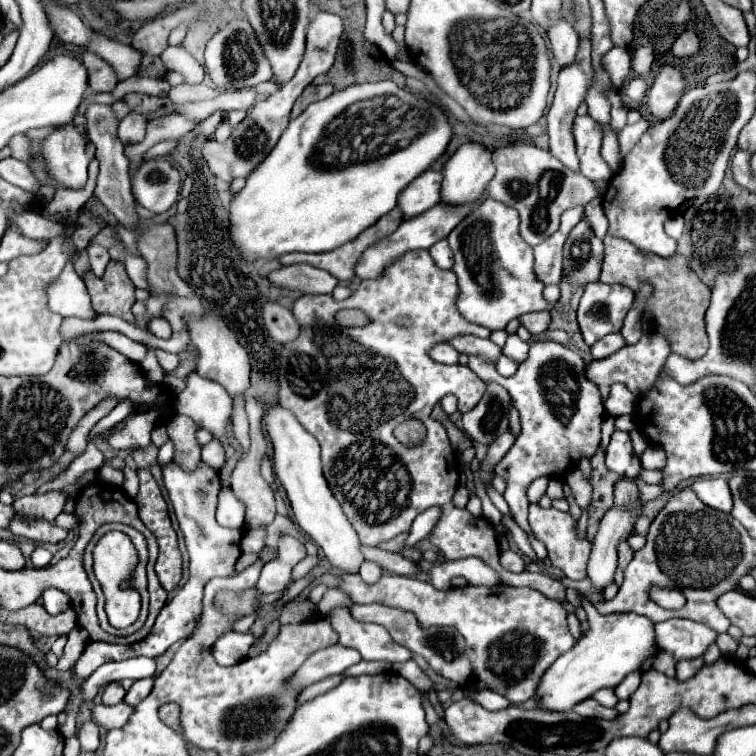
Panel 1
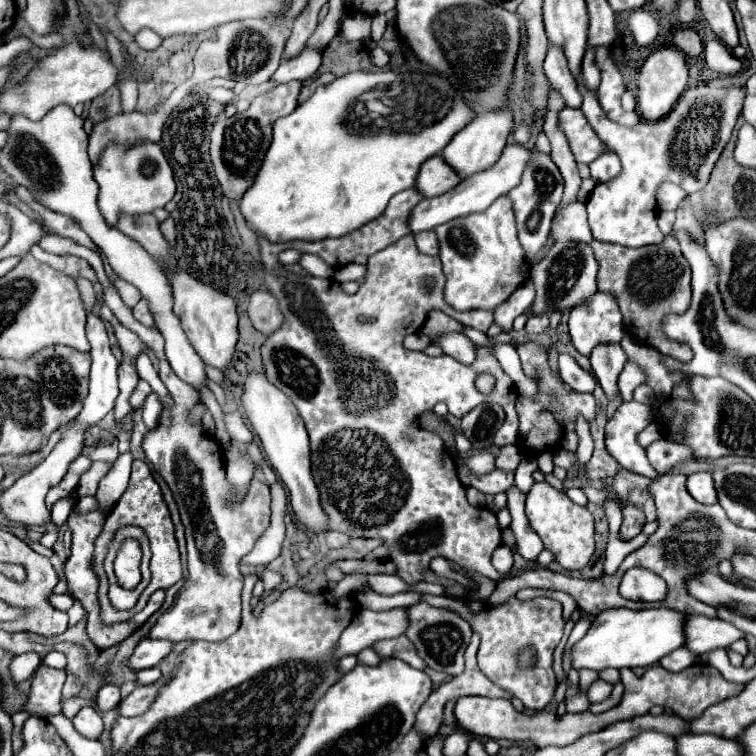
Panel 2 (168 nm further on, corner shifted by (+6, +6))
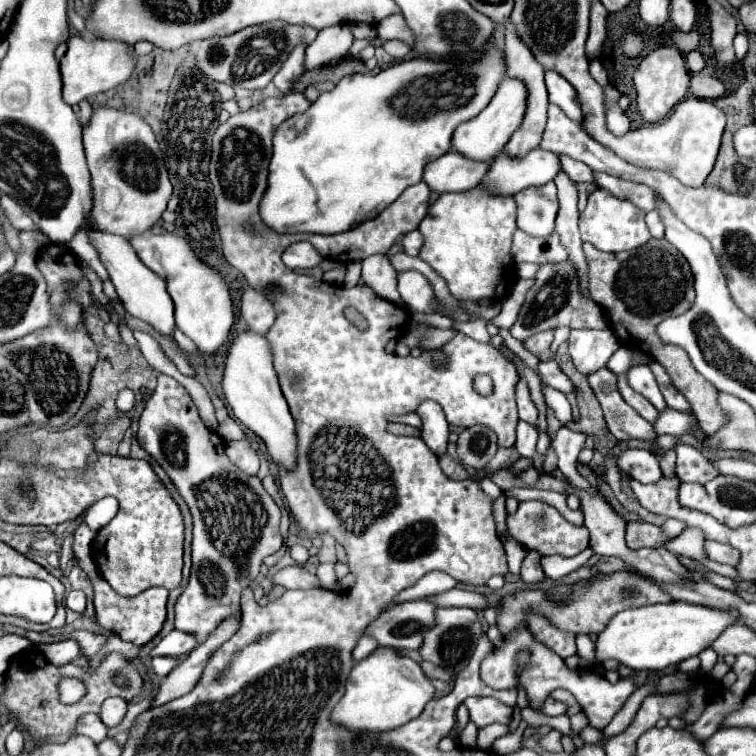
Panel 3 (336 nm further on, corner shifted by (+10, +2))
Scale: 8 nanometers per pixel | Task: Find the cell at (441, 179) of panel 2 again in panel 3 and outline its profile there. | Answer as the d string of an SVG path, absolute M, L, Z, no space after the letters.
M447 152L425 166L423 182L437 194L465 192L479 184L489 164L491 162L473 162L457 152Z

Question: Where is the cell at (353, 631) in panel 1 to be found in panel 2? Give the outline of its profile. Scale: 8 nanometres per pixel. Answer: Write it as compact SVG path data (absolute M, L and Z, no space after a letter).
M399 636L399 638L393 638L393 640L381 640L381 642L373 644L373 648L377 650L377 654L381 658L401 658L417 670L425 670L425 666L427 666L419 658L417 650L413 648L413 642L407 636Z

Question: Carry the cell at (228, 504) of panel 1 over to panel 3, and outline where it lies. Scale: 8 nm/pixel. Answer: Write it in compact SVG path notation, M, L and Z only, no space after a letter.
M227 442L225 444L225 454L229 456L231 464L241 468L247 476L255 476L259 470L259 458L257 452L247 446L247 442Z

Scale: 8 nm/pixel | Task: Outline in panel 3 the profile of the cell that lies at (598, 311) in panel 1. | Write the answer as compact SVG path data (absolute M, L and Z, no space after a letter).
M611 328L571 330L569 334L569 354L581 374L593 374L603 368L617 348L619 340Z

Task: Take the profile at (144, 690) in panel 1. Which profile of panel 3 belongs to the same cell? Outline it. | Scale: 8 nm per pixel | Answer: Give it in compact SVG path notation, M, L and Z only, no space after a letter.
M161 656L161 658L153 658L153 662L151 662L151 672L155 674L155 676L167 676L171 670L173 670L173 666L175 666L175 658L165 658L165 656Z

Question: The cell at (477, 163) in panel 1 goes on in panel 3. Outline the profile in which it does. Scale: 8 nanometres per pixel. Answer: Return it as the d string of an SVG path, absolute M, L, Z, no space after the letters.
M503 78L499 88L497 88L497 94L491 100L491 104L479 116L475 116L469 122L463 122L455 130L451 150L457 152L457 154L463 154L469 160L487 162L487 160L495 158L505 148L505 144L509 142L515 128L521 124L523 114L525 114L525 98L527 98L527 90L519 80Z

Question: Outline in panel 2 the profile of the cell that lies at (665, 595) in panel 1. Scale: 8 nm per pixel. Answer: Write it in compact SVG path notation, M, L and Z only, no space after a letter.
M633 568L623 574L619 592L627 600L659 602L665 598L665 580L645 568Z

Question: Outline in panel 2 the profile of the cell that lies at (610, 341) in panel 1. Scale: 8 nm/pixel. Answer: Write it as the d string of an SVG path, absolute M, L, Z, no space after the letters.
M609 344L609 346L601 346L601 348L593 350L591 368L609 400L619 398L617 378L623 370L625 362L627 362L627 354L623 352L623 348L619 344Z

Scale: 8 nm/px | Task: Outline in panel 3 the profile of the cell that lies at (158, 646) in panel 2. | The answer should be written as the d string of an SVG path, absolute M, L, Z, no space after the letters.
M173 630L165 638L159 640L159 644L151 650L151 658L155 656L179 656L179 654L189 654L197 646L195 636Z

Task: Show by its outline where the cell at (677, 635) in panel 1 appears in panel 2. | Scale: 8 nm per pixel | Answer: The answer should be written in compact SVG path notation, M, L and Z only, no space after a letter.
M691 614L685 624L687 648L699 654L711 652L715 648L729 648L733 642L745 638L745 634L733 624L721 618L707 618L699 614Z

